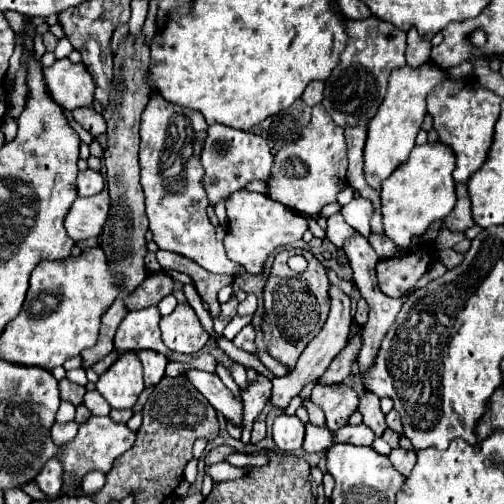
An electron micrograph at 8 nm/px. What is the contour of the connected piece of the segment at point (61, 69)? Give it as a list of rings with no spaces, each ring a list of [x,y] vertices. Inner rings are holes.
[[[69,58],[55,60],[53,66],[43,66],[43,78],[49,96],[59,106],[67,110],[91,106],[95,84],[83,64],[73,64],[69,62]]]

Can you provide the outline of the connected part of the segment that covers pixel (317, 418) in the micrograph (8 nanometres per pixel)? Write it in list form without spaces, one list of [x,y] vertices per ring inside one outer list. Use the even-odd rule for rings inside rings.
[[[303,400],[303,406],[305,406],[307,414],[309,414],[309,420],[311,420],[311,424],[315,424],[315,426],[321,426],[321,424],[325,424],[325,414],[323,414],[323,410],[321,410],[317,404],[313,404],[311,400]]]

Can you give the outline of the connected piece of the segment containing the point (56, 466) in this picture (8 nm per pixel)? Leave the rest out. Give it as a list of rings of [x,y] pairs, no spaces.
[[[51,458],[41,470],[39,474],[35,476],[39,488],[51,498],[55,500],[61,492],[61,486],[63,486],[63,464],[57,460],[57,458]]]

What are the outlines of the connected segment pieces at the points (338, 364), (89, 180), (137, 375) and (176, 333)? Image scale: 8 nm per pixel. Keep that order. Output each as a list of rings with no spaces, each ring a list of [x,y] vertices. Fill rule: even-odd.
[[[353,336],[353,340],[347,344],[343,352],[335,356],[335,360],[329,364],[325,374],[317,380],[317,384],[341,384],[349,374],[351,374],[351,364],[357,358],[357,352],[361,348],[361,338]]]
[[[79,172],[77,176],[77,196],[95,196],[105,188],[101,172]]]
[[[119,354],[113,366],[99,376],[97,390],[113,408],[133,408],[143,390],[143,370],[137,354]]]
[[[187,302],[177,304],[177,308],[169,316],[161,318],[159,328],[165,346],[171,352],[179,354],[195,354],[209,340],[209,334],[205,332],[197,314]]]

